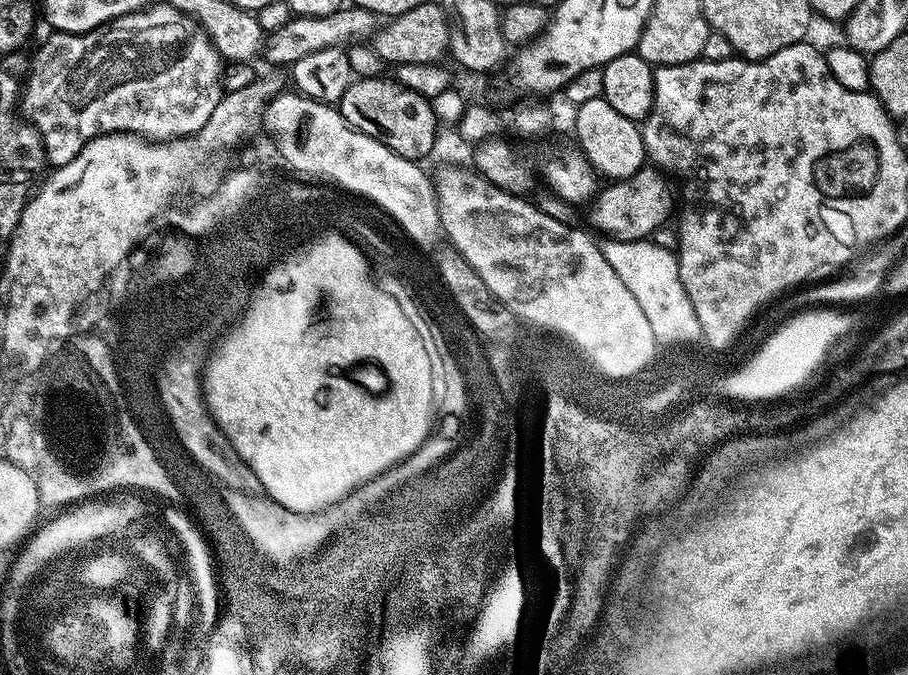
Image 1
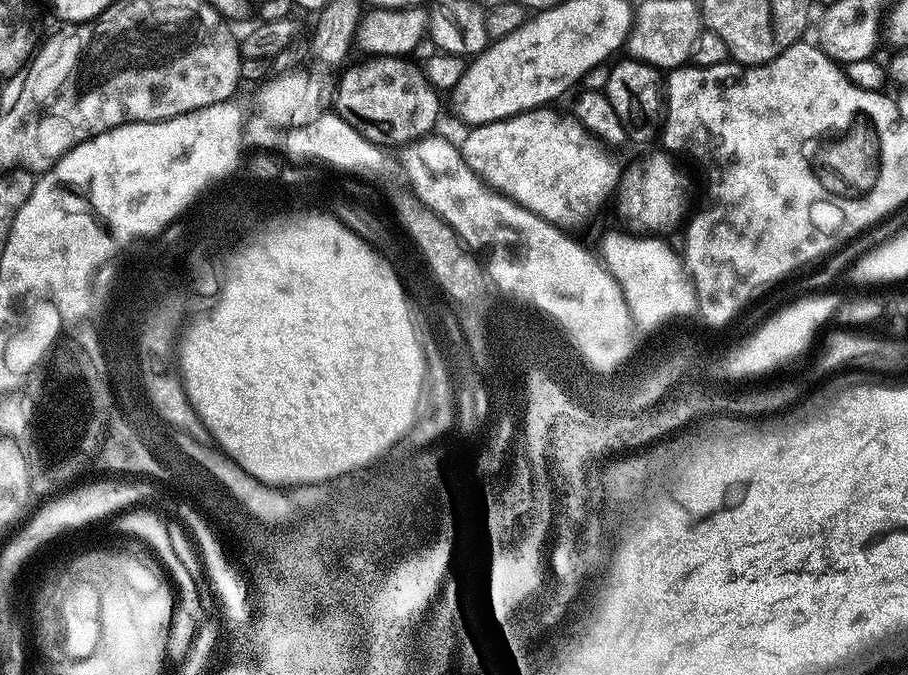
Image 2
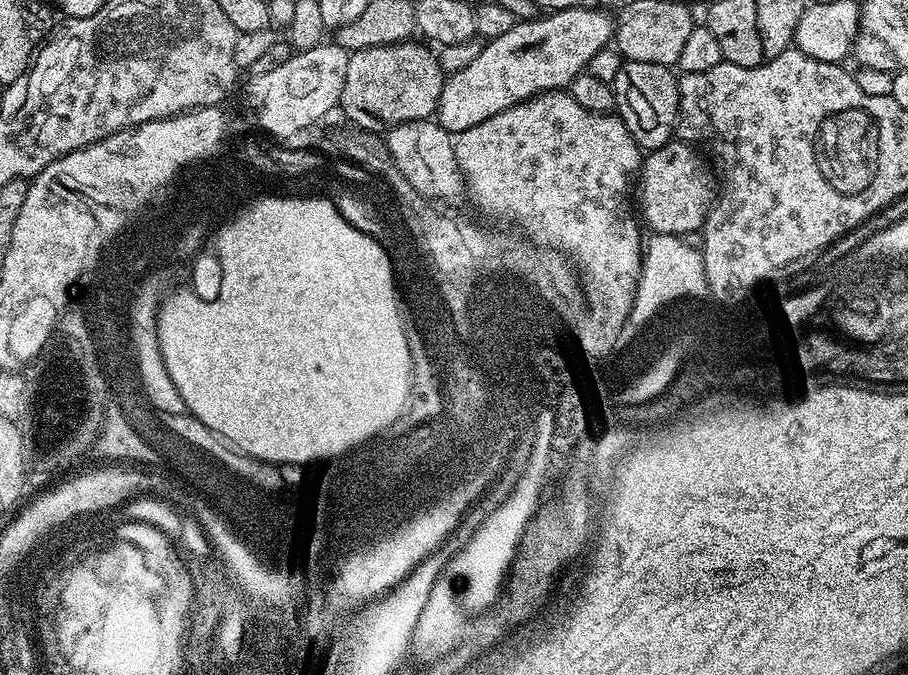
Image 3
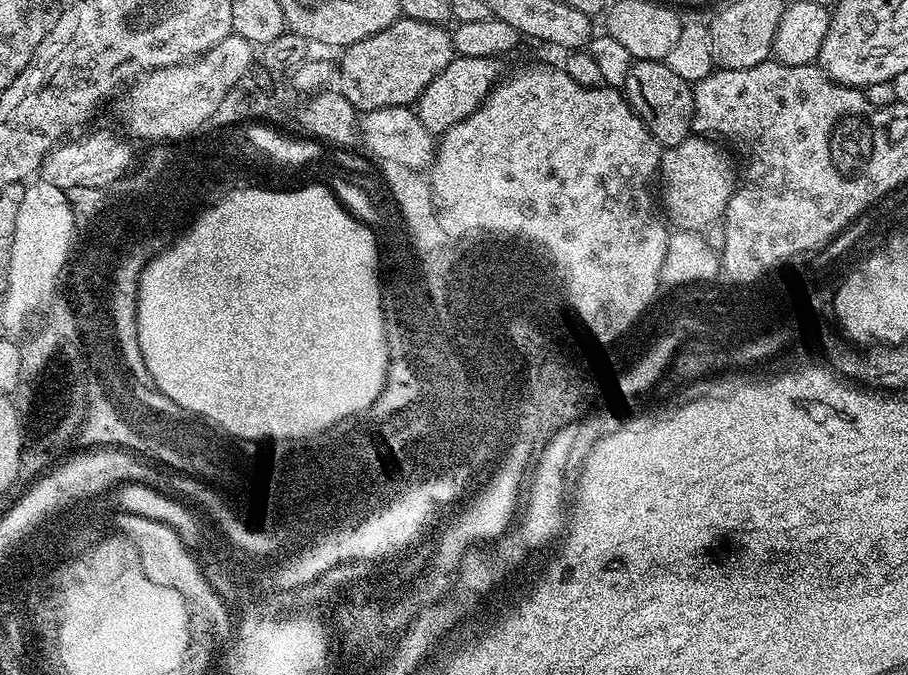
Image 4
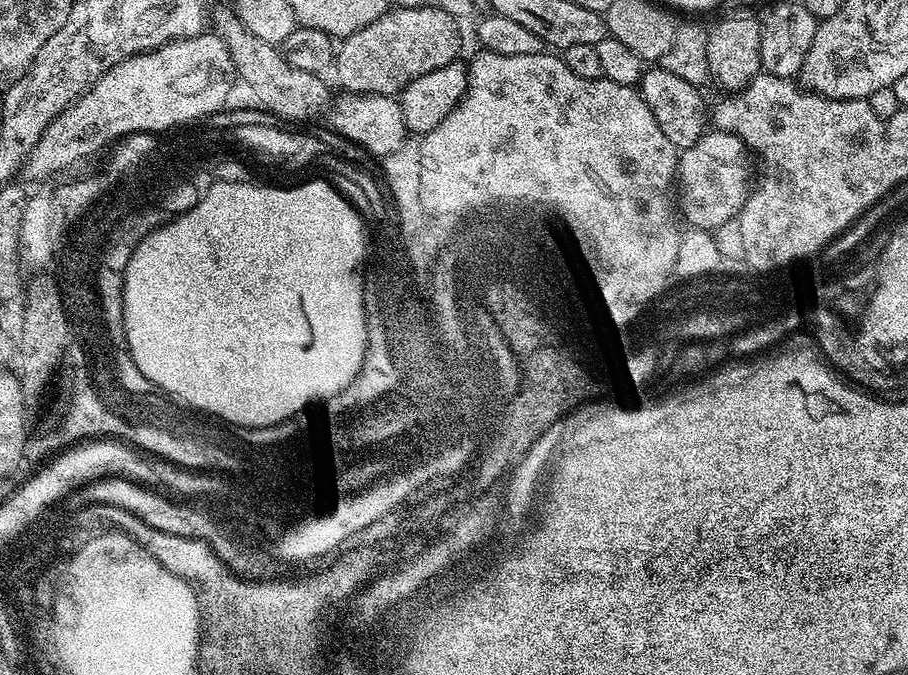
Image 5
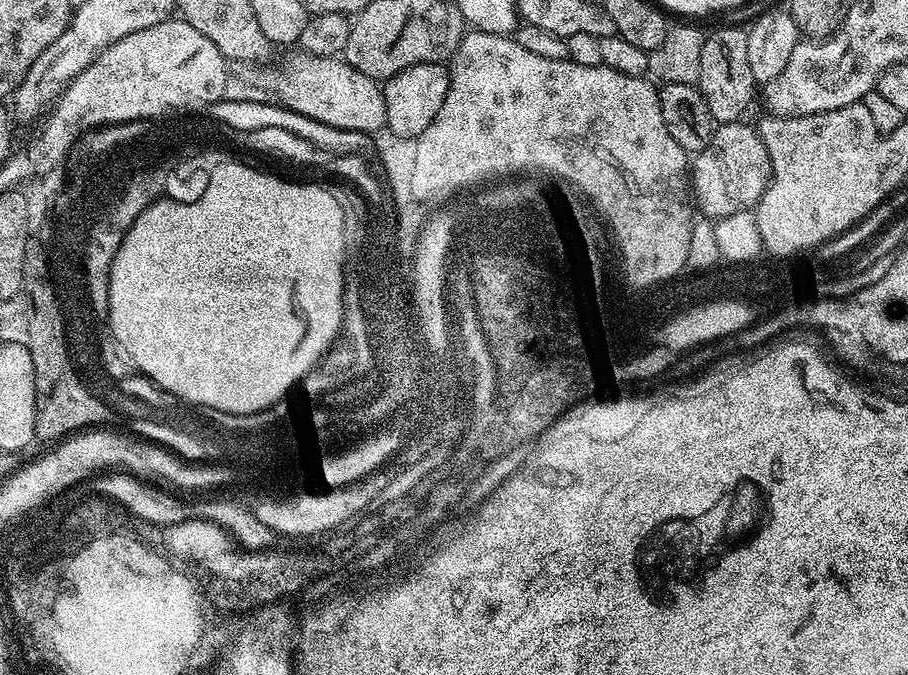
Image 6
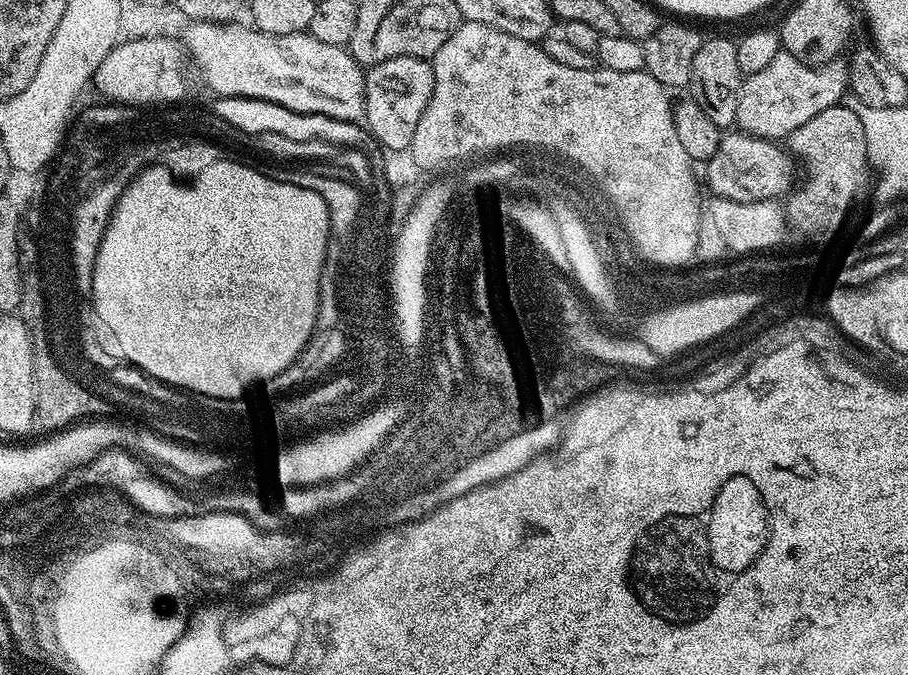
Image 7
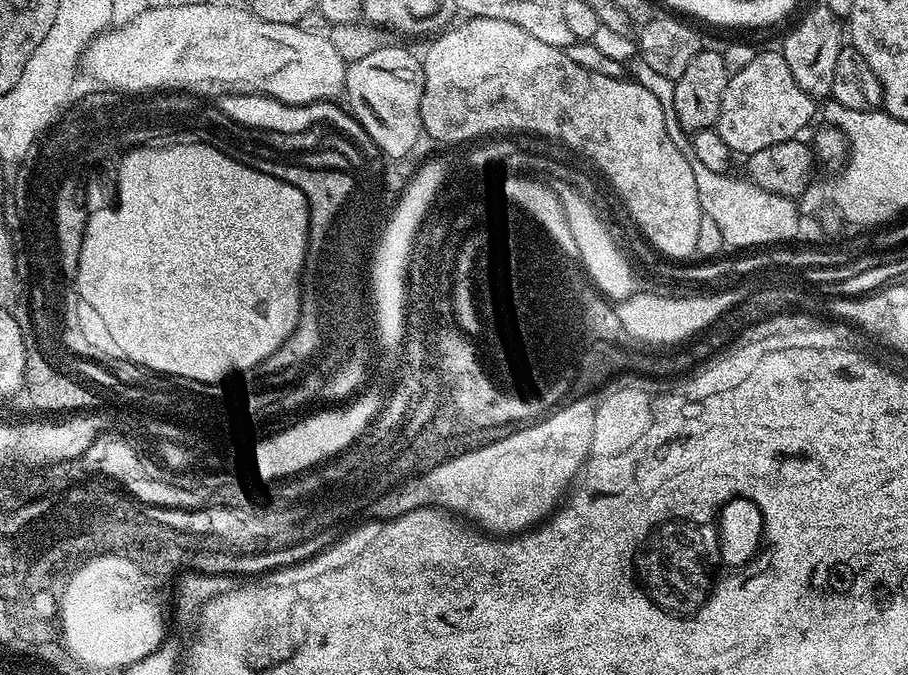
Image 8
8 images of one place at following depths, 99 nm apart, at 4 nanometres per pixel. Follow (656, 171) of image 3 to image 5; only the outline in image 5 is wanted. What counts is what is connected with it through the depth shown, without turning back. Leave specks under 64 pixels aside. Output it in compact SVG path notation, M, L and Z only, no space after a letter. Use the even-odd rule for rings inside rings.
M723 130L705 131L694 146L679 153L678 200L682 205L683 219L688 219L692 228L715 230L722 226L722 222L739 217L750 191L748 179L752 172L748 169L748 156L748 145L742 143L734 133Z

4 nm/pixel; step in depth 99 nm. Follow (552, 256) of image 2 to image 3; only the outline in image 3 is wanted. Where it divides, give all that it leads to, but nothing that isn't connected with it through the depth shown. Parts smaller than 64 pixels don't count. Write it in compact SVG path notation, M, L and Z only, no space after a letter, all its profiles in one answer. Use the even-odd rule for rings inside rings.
M435 119L406 122L397 128L389 128L386 143L395 167L414 190L433 201L452 200L465 191L464 176L458 166L453 133L447 132Z

